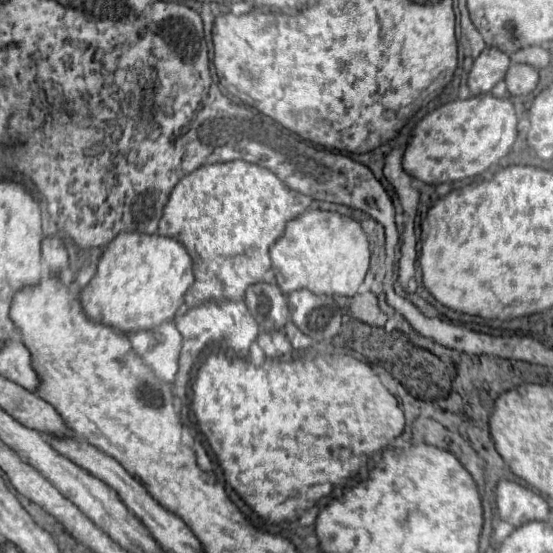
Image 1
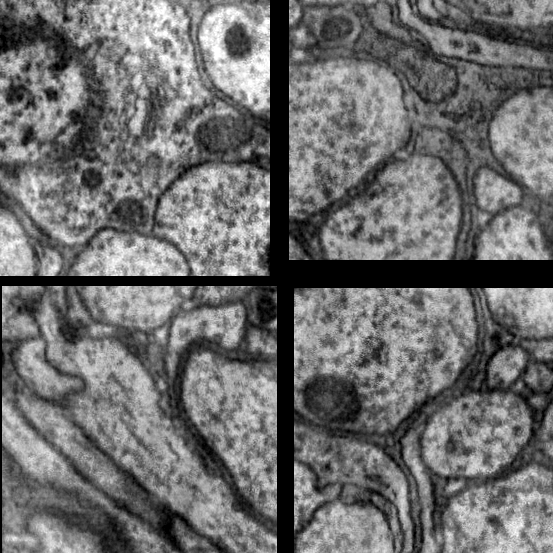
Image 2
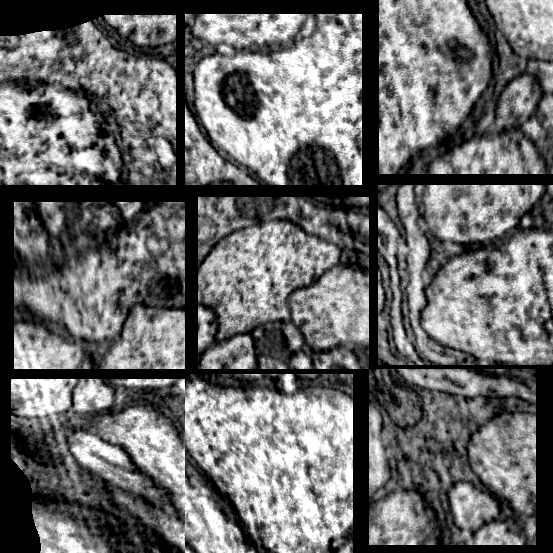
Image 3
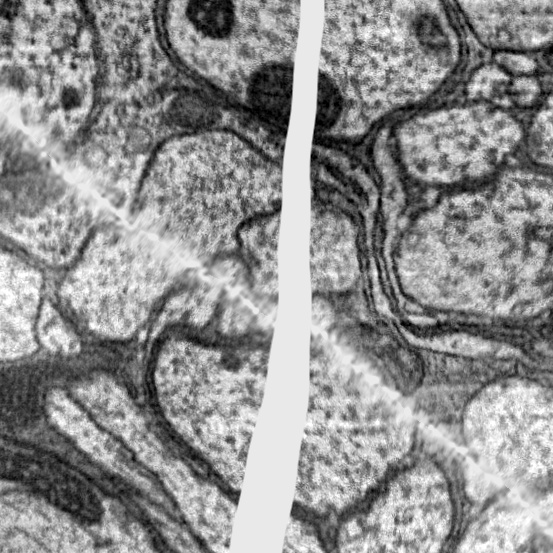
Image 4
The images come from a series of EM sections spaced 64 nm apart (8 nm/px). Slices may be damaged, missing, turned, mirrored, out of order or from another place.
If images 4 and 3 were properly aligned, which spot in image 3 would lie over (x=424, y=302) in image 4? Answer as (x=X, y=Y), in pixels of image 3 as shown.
(x=443, y=348)

